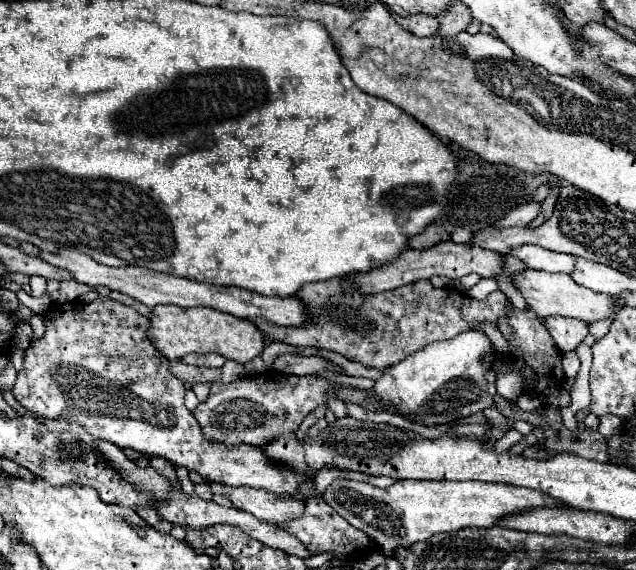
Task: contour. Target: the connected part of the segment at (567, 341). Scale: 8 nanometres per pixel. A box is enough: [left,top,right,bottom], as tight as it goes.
[544,316,588,352]

